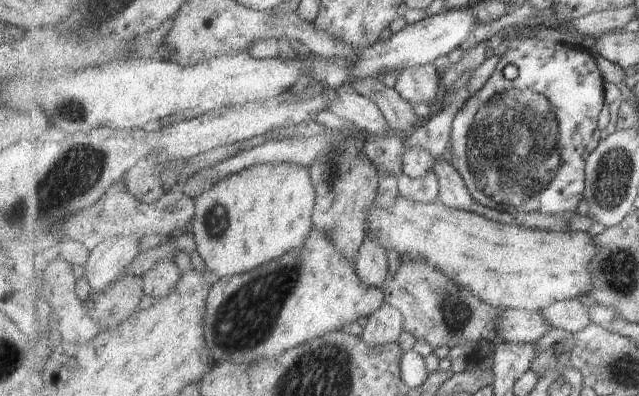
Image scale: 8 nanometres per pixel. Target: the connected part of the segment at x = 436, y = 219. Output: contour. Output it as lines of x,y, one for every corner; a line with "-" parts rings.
401,194
392,212
378,208
374,202
367,228
378,232
388,250
432,262
450,280
470,289
493,307
542,312
555,302
590,296
595,288
591,269
599,244
587,231
555,233
507,225
479,214
448,208
442,202
414,202

